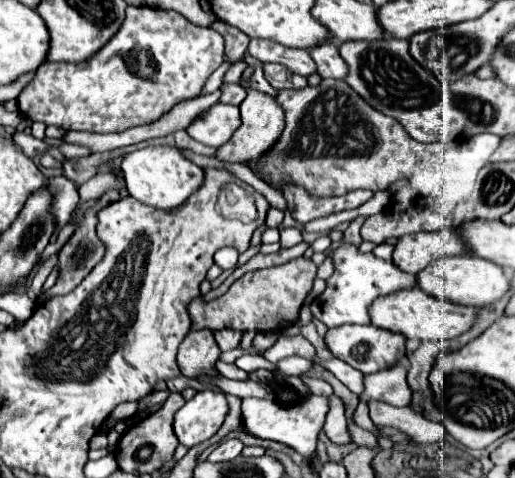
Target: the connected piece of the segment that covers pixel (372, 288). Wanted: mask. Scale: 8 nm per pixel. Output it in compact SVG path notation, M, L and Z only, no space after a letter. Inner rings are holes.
M340 244L332 254L334 274L326 280L326 290L310 304L312 316L326 324L328 328L342 324L370 324L368 306L374 298L386 296L404 288L412 288L416 284L416 276L402 272L392 262L376 258L372 252L362 254L354 244Z

